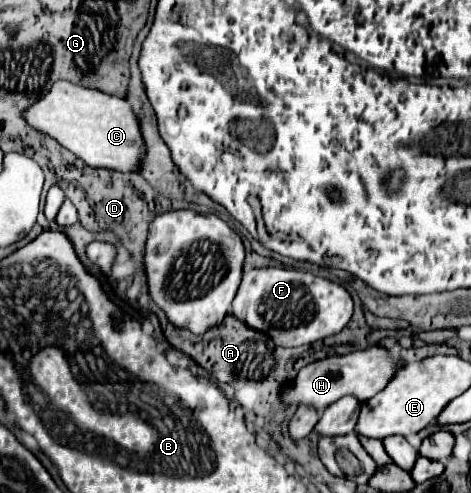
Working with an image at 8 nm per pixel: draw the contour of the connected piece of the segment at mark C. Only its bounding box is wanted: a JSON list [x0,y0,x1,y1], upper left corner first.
[23,80,147,172]

